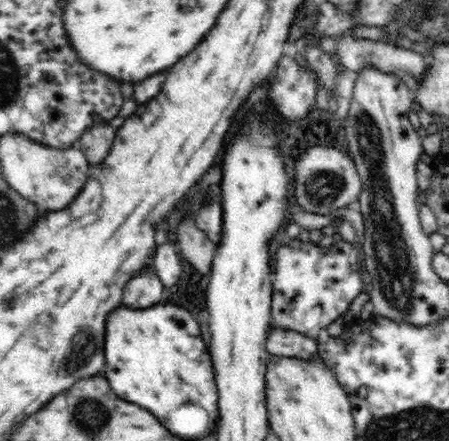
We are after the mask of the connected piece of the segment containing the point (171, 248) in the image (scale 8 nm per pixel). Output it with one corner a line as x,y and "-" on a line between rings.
169,239
154,248
154,259
151,267
155,269
164,287
173,286
182,273
182,259
175,250
175,242

